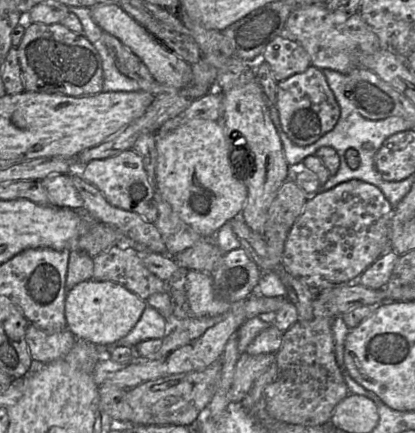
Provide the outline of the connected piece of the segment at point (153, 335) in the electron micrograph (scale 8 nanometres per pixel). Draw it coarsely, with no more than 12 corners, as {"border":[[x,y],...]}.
{"border":[[147,306],[125,337],[111,344],[135,348],[147,339],[163,339],[169,322]]}

